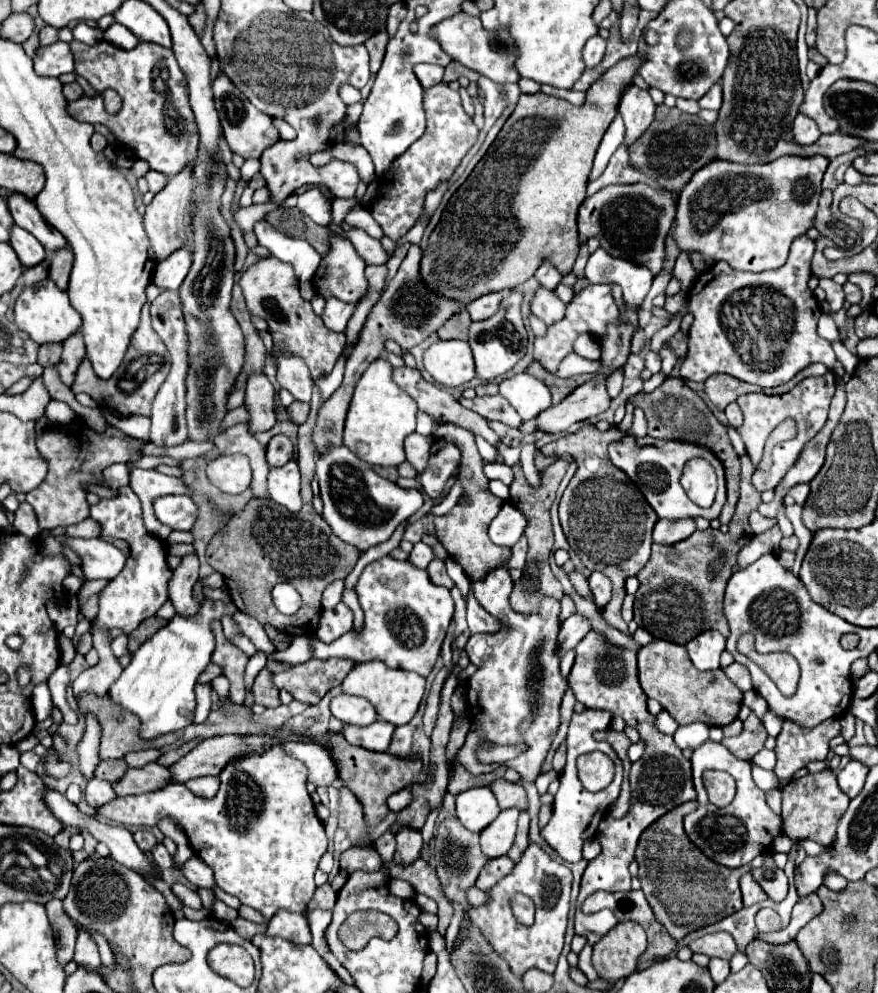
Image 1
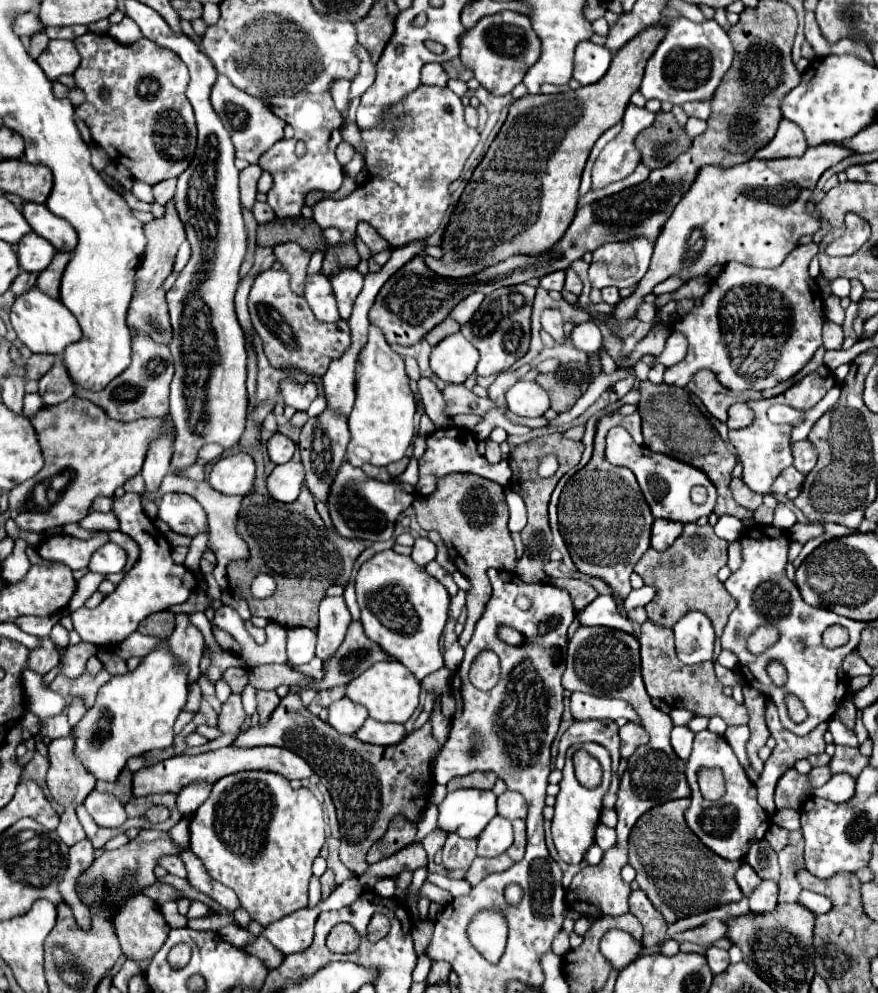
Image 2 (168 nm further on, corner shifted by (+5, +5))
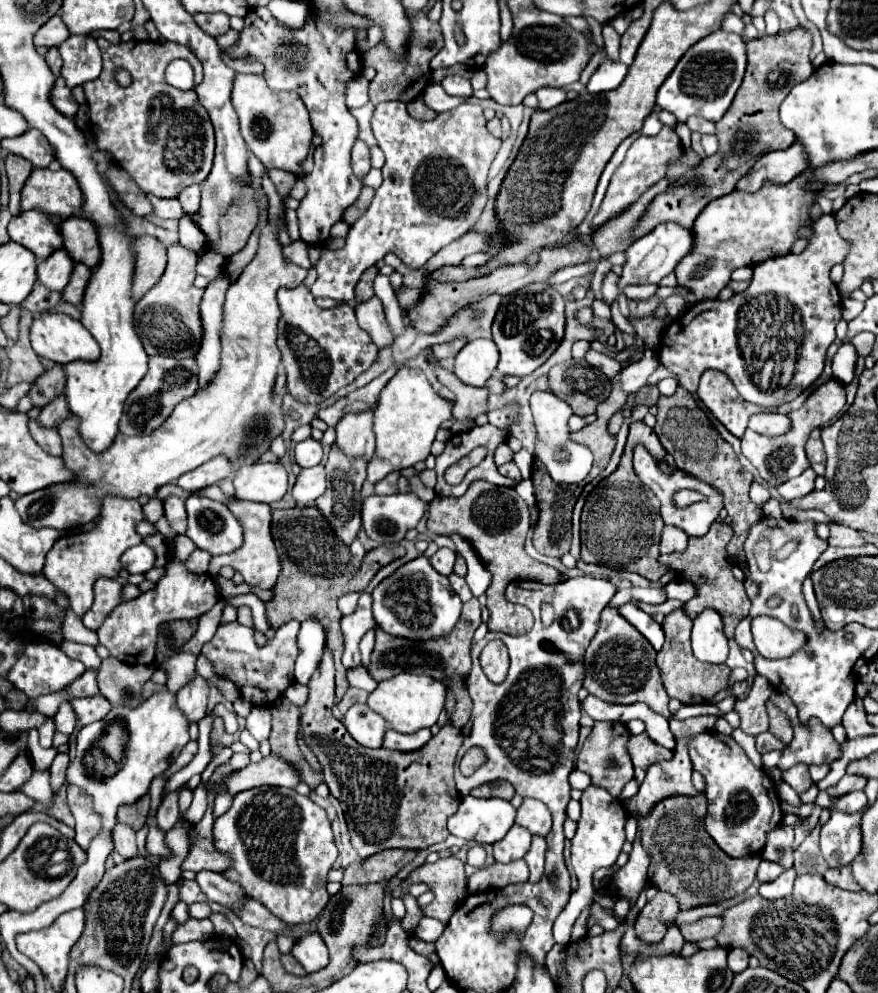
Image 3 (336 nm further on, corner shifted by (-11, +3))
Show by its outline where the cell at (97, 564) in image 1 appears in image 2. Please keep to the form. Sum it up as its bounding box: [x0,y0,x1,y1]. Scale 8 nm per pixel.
[90,542,126,574]

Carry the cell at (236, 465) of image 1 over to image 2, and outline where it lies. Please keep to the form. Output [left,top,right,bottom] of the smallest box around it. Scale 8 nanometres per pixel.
[208,452,256,496]

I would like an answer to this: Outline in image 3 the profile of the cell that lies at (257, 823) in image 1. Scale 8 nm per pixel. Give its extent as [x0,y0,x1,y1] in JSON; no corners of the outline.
[214,786,338,924]

